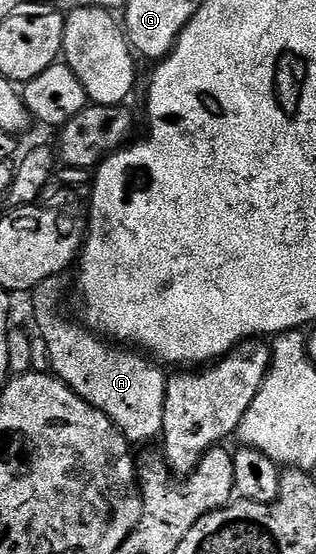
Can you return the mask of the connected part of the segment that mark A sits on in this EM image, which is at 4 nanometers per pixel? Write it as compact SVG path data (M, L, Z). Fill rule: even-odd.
M56 280L45 281L32 294L37 325L41 328L45 353L49 356L48 368L53 376L71 387L79 399L103 411L103 415L115 423L117 430L130 443L158 440L163 427L166 370L148 356L137 351L126 351L98 334L86 331L80 324L68 325L57 310L61 305L61 289L57 284Z

